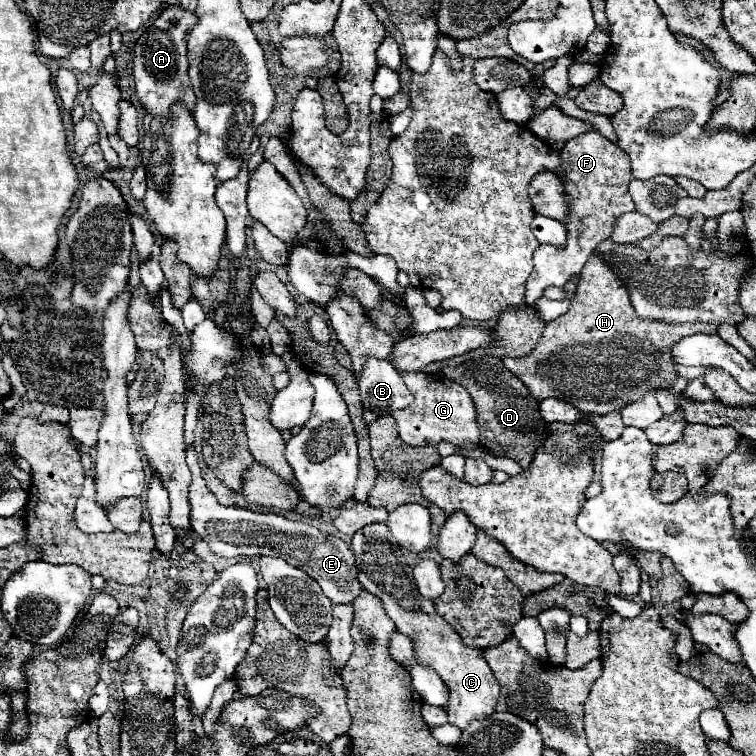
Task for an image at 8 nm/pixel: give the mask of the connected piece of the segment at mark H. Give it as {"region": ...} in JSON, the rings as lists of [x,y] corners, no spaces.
{"region":[[[592,255],[586,265],[580,271],[580,281],[576,289],[576,299],[570,307],[570,311],[562,317],[556,317],[548,321],[544,335],[540,337],[538,345],[530,355],[518,357],[518,359],[504,359],[504,365],[528,387],[530,395],[534,399],[560,399],[570,405],[574,405],[580,411],[606,415],[610,411],[622,411],[626,405],[640,401],[648,393],[656,393],[658,387],[666,387],[670,379],[678,379],[678,369],[674,363],[674,357],[670,355],[670,347],[678,339],[684,339],[688,335],[696,333],[716,333],[716,325],[708,323],[680,323],[680,325],[668,325],[660,321],[640,319],[634,313],[634,307],[630,305],[630,297],[626,293],[626,287],[620,283],[620,279],[606,267],[604,261],[600,261],[596,255]]]}

